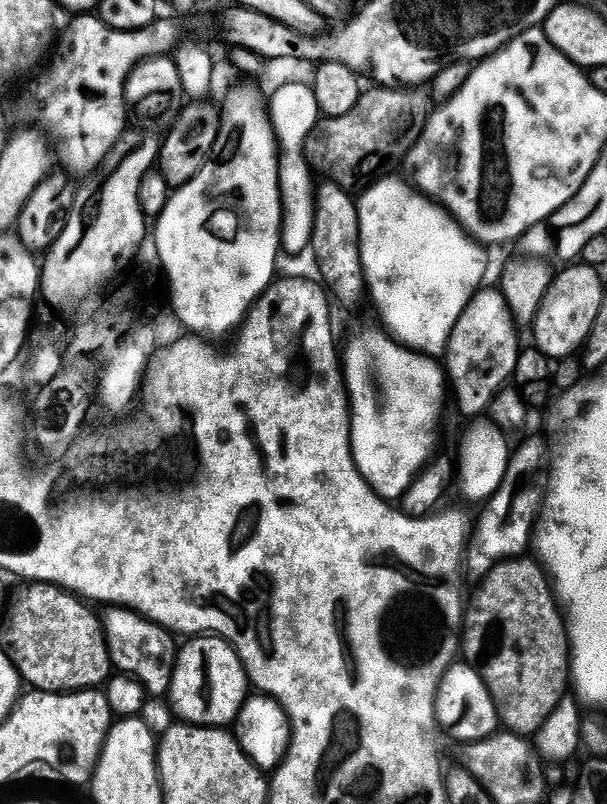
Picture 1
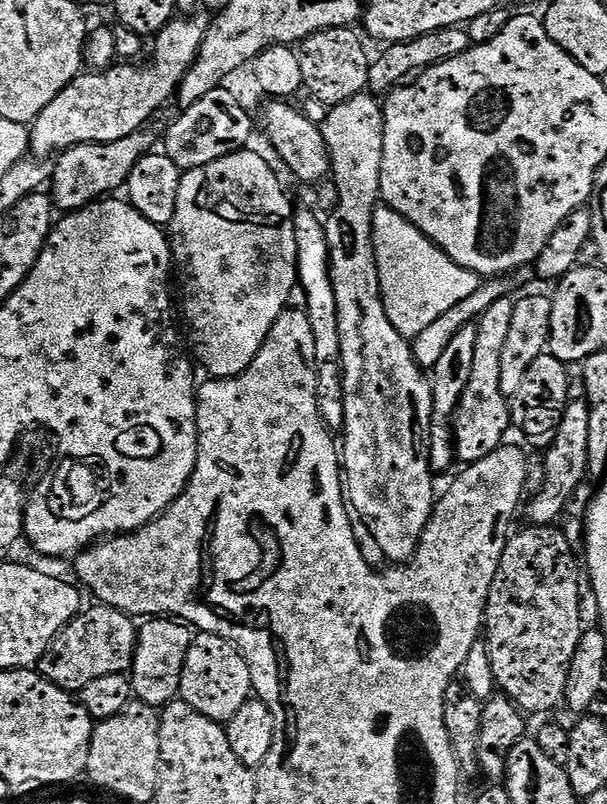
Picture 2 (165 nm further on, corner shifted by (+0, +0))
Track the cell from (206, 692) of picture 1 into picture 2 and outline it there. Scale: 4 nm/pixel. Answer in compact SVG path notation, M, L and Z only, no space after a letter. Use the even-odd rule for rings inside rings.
M200 632L193 639L186 654L185 666L182 670L179 699L184 700L198 714L227 725L238 710L253 695L252 672L244 661L244 654L237 650L236 645L223 640L213 632Z

